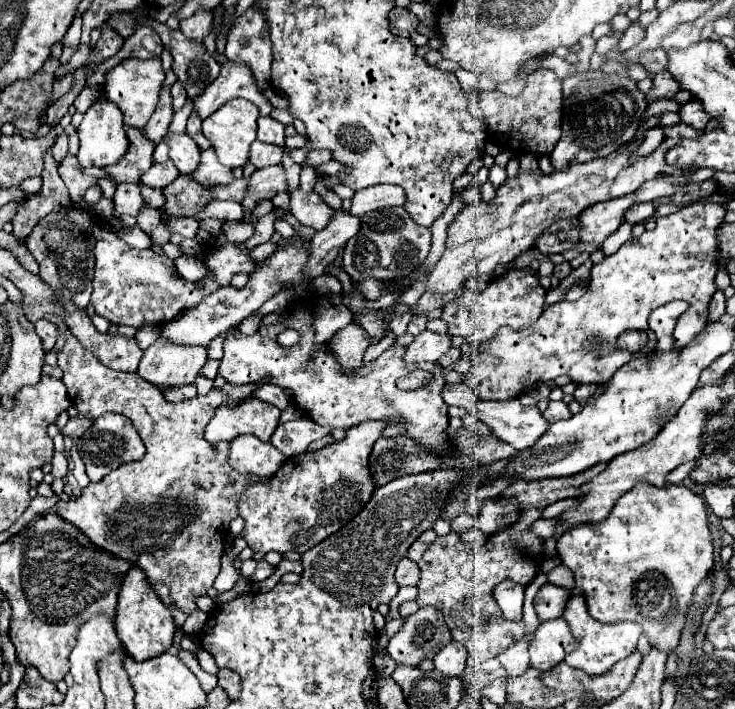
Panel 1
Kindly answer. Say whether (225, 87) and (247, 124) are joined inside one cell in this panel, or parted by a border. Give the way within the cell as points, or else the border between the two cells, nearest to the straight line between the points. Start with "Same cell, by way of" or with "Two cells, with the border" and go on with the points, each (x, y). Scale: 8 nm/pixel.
Two cells, with the border (202, 119), (210, 116), (215, 110), (221, 108), (223, 104), (226, 104), (233, 98), (250, 100), (259, 108), (261, 116)

